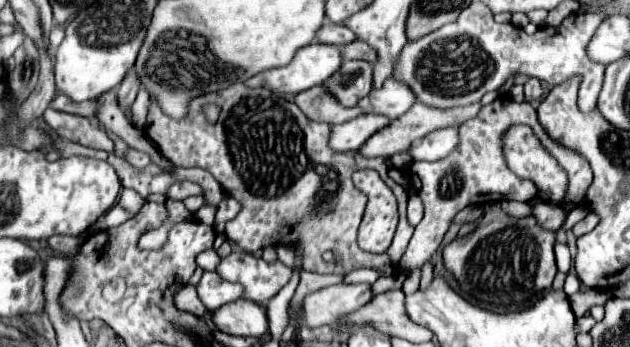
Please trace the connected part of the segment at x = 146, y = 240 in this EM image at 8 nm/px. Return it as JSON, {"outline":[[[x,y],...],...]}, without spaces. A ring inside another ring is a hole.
{"outline":[[[150,230],[140,238],[142,250],[156,250],[158,248],[158,230]]]}

